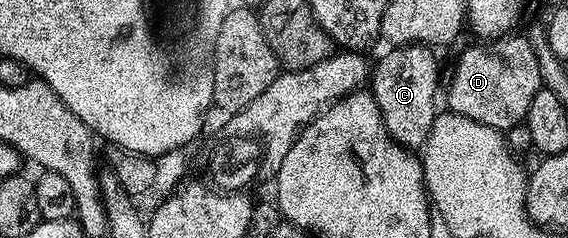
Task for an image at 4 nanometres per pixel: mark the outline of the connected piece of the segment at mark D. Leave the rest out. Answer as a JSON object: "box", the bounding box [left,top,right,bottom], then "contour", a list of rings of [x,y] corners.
{"box":[446,34,543,130],"contour":[[[507,34],[463,50],[446,96],[449,111],[499,130],[514,128],[517,124],[519,127],[525,121],[532,98],[543,87],[534,45],[518,35]]]}

